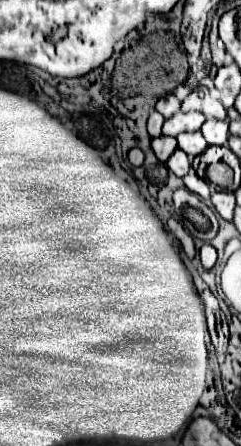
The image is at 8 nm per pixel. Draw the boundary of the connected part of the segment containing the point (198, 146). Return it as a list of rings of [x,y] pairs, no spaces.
[[[196,131],[196,133],[184,133],[184,135],[178,135],[176,139],[178,139],[178,147],[184,153],[188,153],[190,157],[196,157],[196,155],[204,153],[206,147],[208,147],[208,143],[206,143],[206,139],[202,137],[200,131]]]

